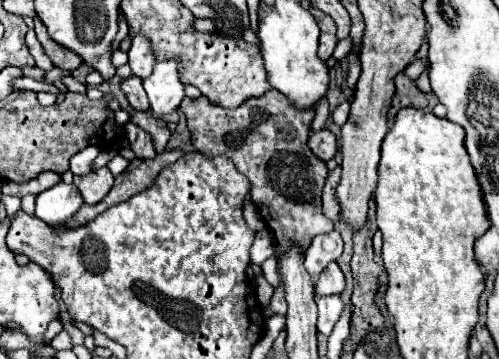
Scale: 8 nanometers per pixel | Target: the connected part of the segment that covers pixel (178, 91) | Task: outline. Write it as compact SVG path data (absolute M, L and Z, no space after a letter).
M156 62L154 72L144 80L144 90L148 92L150 110L156 116L178 110L184 98L184 86L178 78L176 62Z

